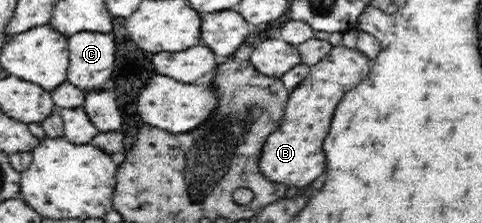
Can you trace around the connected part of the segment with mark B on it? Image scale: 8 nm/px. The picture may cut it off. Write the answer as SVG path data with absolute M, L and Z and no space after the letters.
M343 44L334 46L325 59L310 68L309 76L295 90L290 91L283 120L281 120L279 127L267 136L267 140L262 147L259 161L260 170L269 181L287 185L287 188L293 186L300 188L310 185L315 178L325 174L327 158L325 158L325 152L323 152L323 140L329 132L335 106L339 104L347 91L355 88L367 76L370 61L359 50L346 48Z

